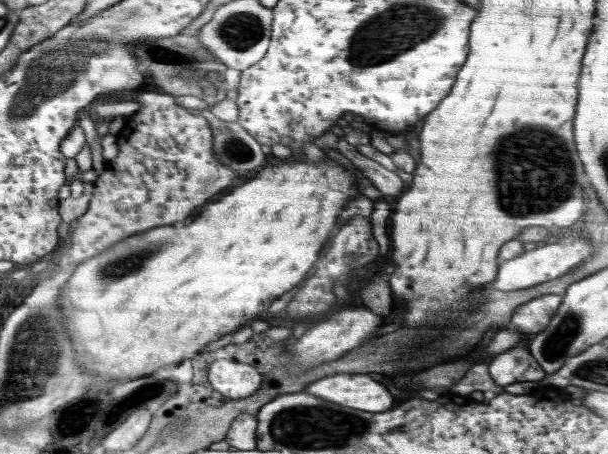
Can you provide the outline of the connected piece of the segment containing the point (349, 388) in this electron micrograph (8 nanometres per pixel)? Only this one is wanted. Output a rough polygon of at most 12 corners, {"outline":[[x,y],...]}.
{"outline":[[333,375],[307,393],[381,413],[393,395],[369,375]]}

